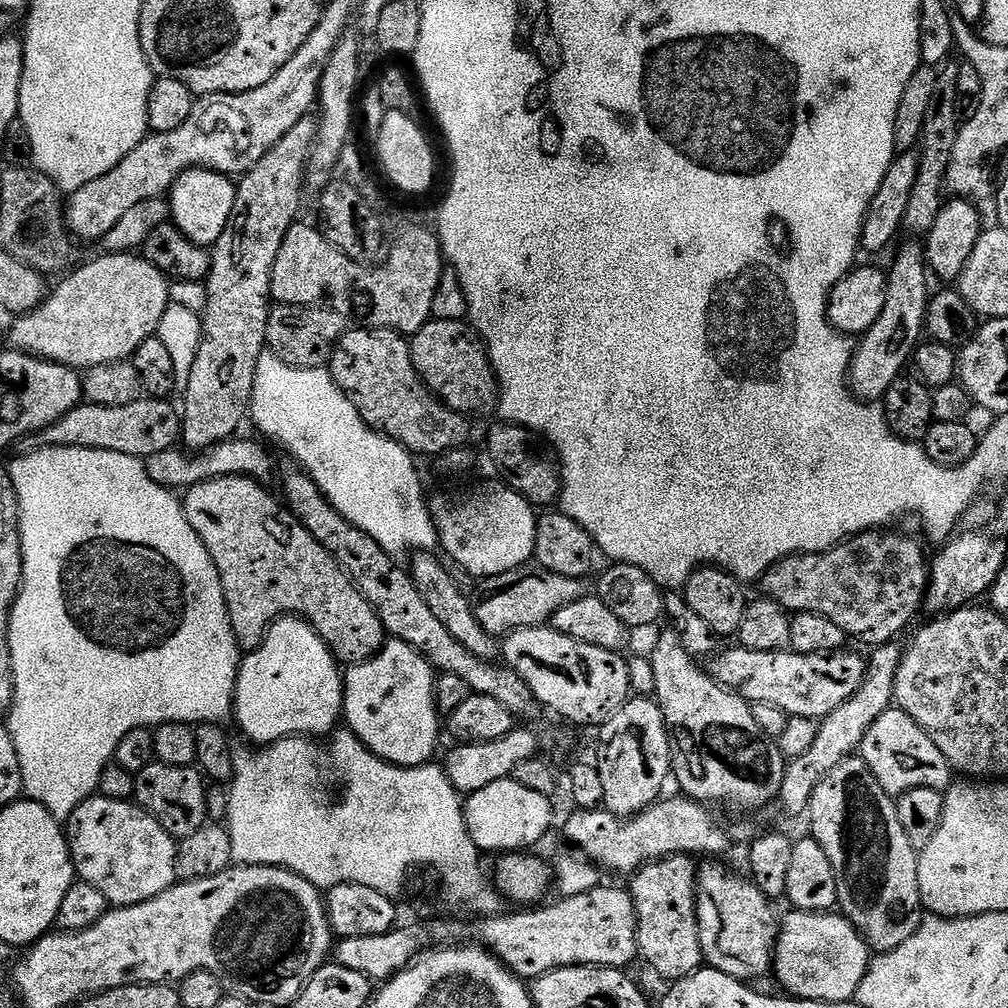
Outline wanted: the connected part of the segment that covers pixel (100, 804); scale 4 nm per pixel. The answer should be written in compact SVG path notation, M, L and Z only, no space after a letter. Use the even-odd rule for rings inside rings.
M93 794L83 800L70 817L70 847L79 879L102 890L109 905L118 908L129 908L131 904L141 904L160 896L178 880L177 841L135 802L115 800L103 794Z

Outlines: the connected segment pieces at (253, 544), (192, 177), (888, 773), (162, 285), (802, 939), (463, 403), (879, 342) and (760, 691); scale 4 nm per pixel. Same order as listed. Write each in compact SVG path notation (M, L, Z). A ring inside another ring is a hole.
M219 476L213 480L207 480L201 484L195 484L194 487L187 489L186 496L188 500L183 501L184 511L188 514L188 520L192 524L193 530L200 535L200 543L206 549L207 555L210 557L211 563L220 571L222 578L222 587L226 594L226 602L228 603L228 616L232 619L232 629L236 631L236 643L241 649L251 650L264 643L264 635L267 634L269 628L285 614L295 614L308 621L320 637L328 641L328 647L341 661L347 662L363 662L376 655L386 643L386 629L383 621L380 620L379 613L376 612L375 604L371 604L363 592L356 586L355 580L342 567L339 560L327 552L325 548L317 542L310 534L310 530L300 523L296 513L289 510L283 503L279 504L270 493L264 489L265 485L261 481L254 480L250 476Z
M192 168L183 172L170 189L171 219L180 232L194 243L215 246L232 222L236 211L237 187L233 177L209 168Z
M898 707L889 708L866 734L860 744L859 755L875 774L884 791L898 798L912 788L947 789L954 780L954 770L938 746L905 712Z
M101 254L97 260L92 260L89 264L81 266L77 272L69 271L63 277L64 281L60 285L51 289L48 299L40 303L39 306L32 312L21 315L20 320L12 328L12 340L10 340L11 347L19 348L21 352L31 352L41 358L55 361L56 364L65 364L68 368L77 370L87 370L90 368L97 368L103 364L113 364L119 360L128 360L135 357L138 346L142 346L142 342L146 342L146 338L157 335L162 318L166 314L168 305L170 303L170 280L164 273L159 272L154 265L145 260L140 254Z
M799 910L789 913L783 917L774 953L774 976L776 972L781 986L788 991L785 993L798 1000L821 1000L826 1006L851 1001L868 973L868 941L843 914Z
M433 318L411 340L410 359L413 368L449 408L462 412L469 418L488 416L497 411L502 399L500 382L485 341L471 323Z
M916 244L906 245L897 254L896 261L892 264L892 272L887 273L888 298L882 318L878 318L878 322L874 322L874 326L869 332L863 333L852 357L850 380L854 385L857 397L868 402L879 401L879 396L880 399L887 397L893 382L900 379L902 373L907 369L904 368L907 364L909 367L926 332L930 301L928 276L930 277L930 267L925 249L921 245L920 248Z
M735 647L715 653L716 661L710 667L712 679L725 688L742 690L744 699L753 705L775 706L789 717L801 716L817 722L823 720L859 690L868 674L867 659L856 652L848 652L849 650L819 656L791 650Z

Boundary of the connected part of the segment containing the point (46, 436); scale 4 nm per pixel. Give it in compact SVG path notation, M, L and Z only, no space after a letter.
M141 398L126 406L102 406L82 402L48 428L25 436L22 441L23 451L30 453L37 448L97 448L147 458L150 454L177 447L181 439L181 413L177 405L175 408L168 403L172 402L164 398Z

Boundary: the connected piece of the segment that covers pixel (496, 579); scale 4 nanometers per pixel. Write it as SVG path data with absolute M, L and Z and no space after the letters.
M527 564L506 574L491 576L483 583L484 594L476 602L477 616L494 638L502 638L520 628L541 627L549 623L562 606L591 595L590 583L589 579L562 576L539 565Z

